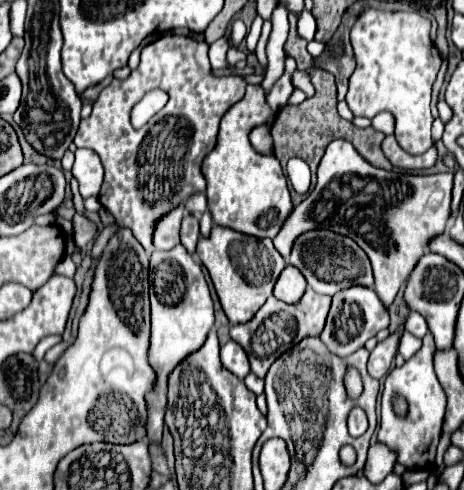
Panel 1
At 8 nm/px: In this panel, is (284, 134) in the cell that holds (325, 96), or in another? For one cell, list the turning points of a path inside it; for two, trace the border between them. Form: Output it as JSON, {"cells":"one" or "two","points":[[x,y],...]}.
{"cells":"one","points":[[302,111]]}

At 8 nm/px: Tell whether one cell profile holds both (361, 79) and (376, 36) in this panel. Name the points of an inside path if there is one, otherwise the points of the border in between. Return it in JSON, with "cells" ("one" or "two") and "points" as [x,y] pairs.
{"cells":"one","points":[[370,58]]}

